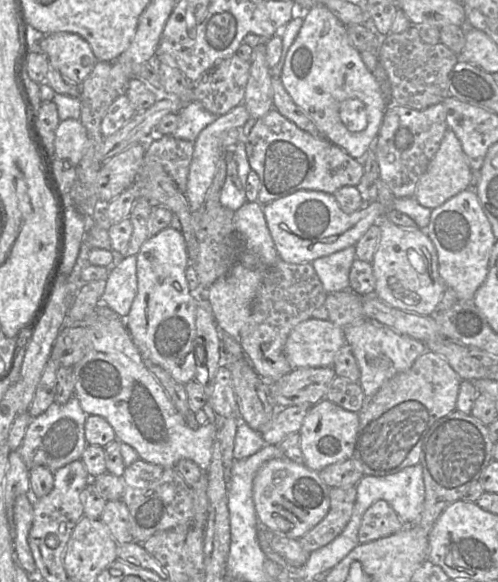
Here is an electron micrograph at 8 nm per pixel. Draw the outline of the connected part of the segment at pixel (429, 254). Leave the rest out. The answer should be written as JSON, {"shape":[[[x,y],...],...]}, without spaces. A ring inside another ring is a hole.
{"shape":[[[387,213],[378,220],[377,225],[381,230],[381,238],[371,262],[375,277],[374,294],[396,309],[422,316],[433,316],[447,288],[439,275],[438,255],[434,244],[425,230],[397,226],[387,218]],[[409,249],[421,255],[426,266],[424,273],[417,272],[411,265],[407,255]]]}

